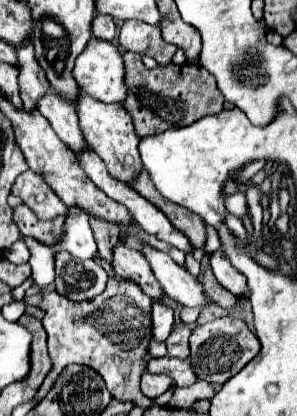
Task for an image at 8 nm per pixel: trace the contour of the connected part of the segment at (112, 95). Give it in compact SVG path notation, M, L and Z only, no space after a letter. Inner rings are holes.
M91 38L89 46L79 54L73 76L81 92L105 104L125 102L129 88L125 86L125 62L117 46Z

